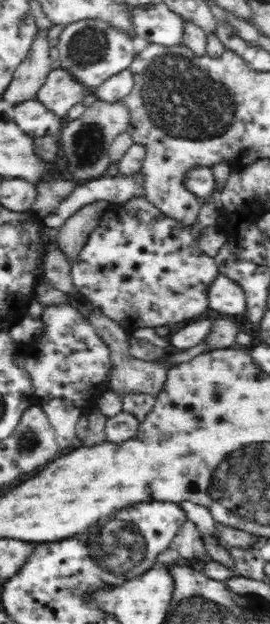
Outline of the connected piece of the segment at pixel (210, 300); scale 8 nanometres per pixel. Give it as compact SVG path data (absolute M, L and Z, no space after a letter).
M219 271L208 287L207 304L220 314L238 316L245 311L244 291L229 275Z

